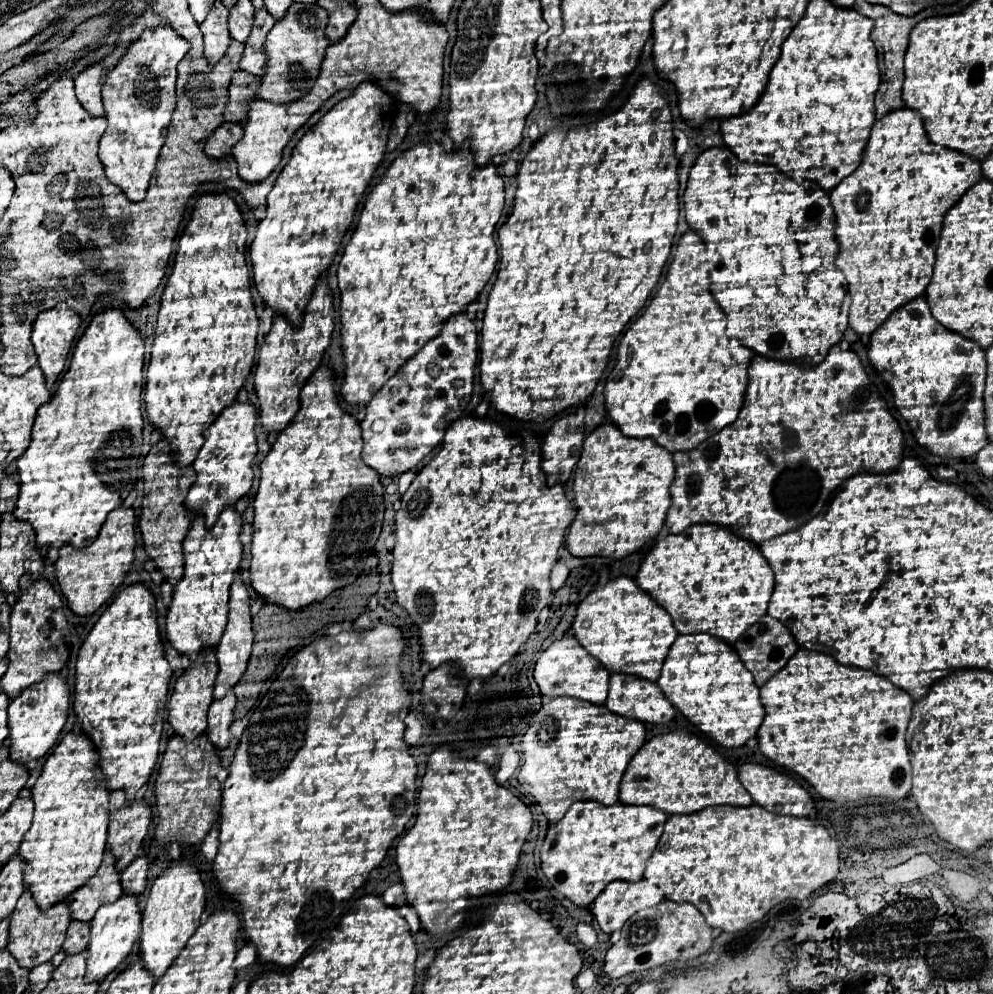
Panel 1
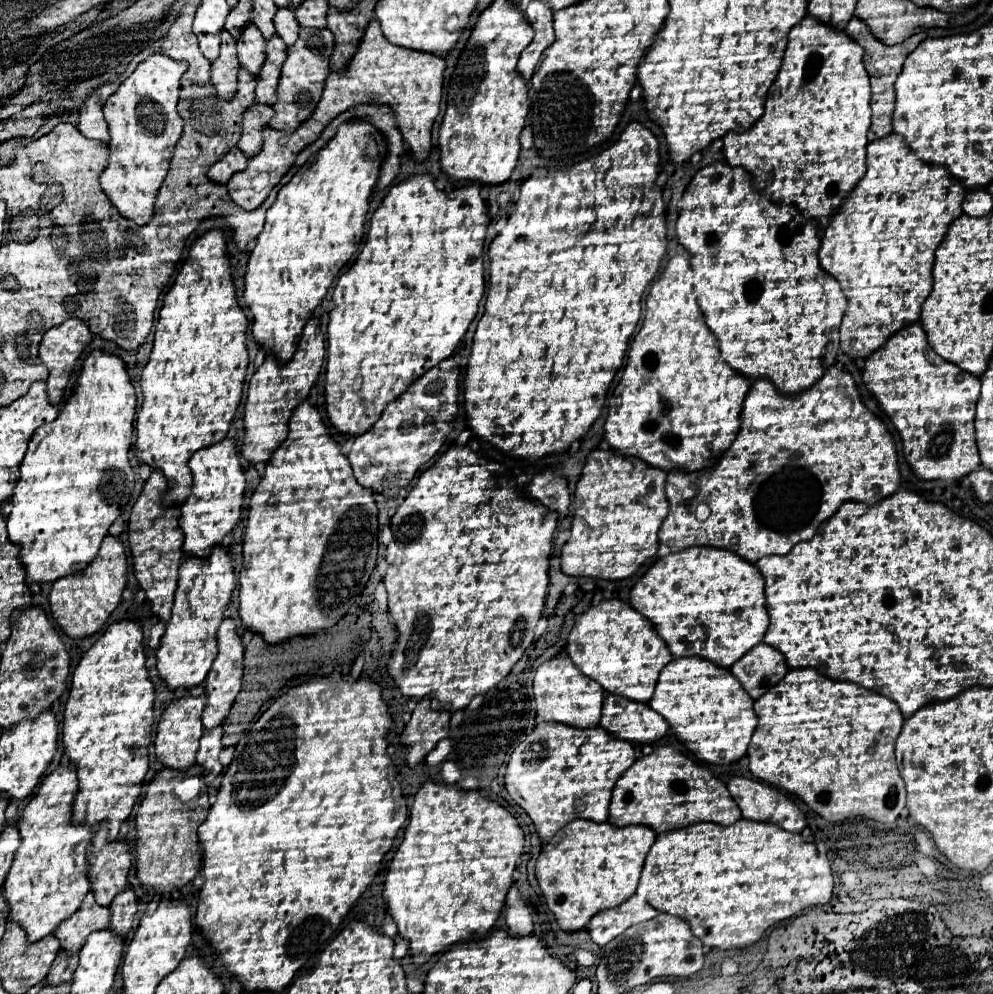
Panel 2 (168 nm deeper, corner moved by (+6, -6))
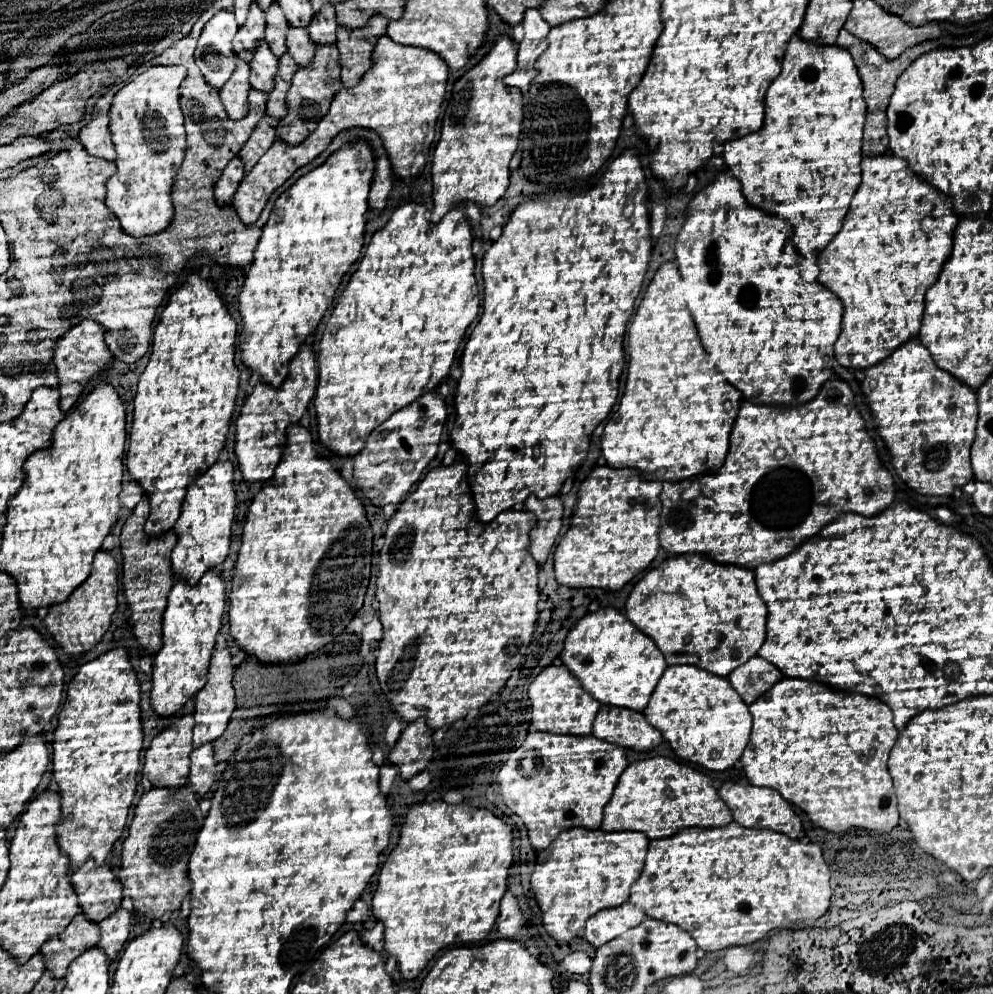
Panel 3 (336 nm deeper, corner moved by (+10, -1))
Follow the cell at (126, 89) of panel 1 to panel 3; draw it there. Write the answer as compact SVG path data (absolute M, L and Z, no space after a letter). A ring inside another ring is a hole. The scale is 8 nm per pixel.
M151 66L113 98L109 130L117 150L117 176L107 182L105 204L119 218L121 228L135 238L159 234L173 220L171 190L187 150L179 106L179 84L185 76L185 66Z

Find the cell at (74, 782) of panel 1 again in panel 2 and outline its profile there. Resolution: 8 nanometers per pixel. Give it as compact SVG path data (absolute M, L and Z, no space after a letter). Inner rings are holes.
M71 763L61 765L43 779L17 823L21 845L15 851L13 865L5 877L3 893L9 901L9 919L17 921L27 931L27 939L31 943L53 933L63 919L71 917L91 889L87 853L95 829L85 823L73 823L71 815L75 795L77 771Z

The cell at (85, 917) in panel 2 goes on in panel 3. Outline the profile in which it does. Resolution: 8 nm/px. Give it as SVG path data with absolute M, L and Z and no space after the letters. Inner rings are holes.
M77 914L63 934L43 944L41 954L45 958L45 968L53 978L65 978L69 964L91 946L97 946L97 940L99 926L95 922L87 922L83 914Z

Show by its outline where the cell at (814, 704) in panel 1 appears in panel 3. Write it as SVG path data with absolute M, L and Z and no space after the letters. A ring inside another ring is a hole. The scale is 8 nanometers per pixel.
M781 678L771 690L757 698L749 712L753 716L751 740L741 756L747 780L753 786L777 790L787 802L799 806L809 820L827 832L847 832L851 828L891 832L899 824L897 798L889 776L887 760L899 730L893 726L891 708L875 698L827 690L819 682Z

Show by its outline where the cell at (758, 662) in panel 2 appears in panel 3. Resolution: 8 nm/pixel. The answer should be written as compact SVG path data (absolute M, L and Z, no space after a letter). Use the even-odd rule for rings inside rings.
M759 656L751 658L743 666L739 666L739 670L733 670L729 674L731 686L739 692L739 696L743 698L745 704L755 702L781 678L783 678L783 674L779 674L779 670L775 666L771 666L767 660L763 660Z

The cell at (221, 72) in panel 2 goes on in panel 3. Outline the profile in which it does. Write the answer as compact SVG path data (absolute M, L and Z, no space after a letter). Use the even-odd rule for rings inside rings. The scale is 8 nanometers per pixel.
M235 58L239 62L235 74L231 76L231 80L227 82L227 86L223 86L221 90L221 100L223 100L223 106L229 114L231 120L241 120L247 116L249 112L249 100L247 100L247 94L251 90L251 84L249 84L249 64L247 62L241 62L239 58Z

